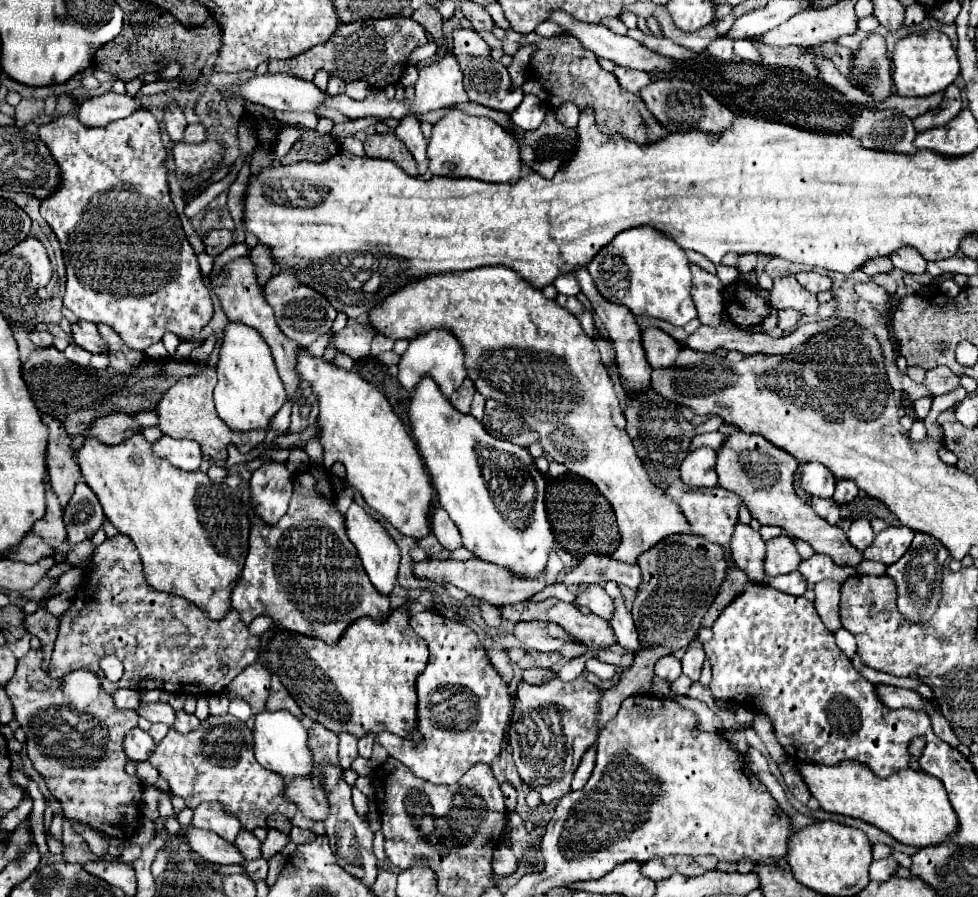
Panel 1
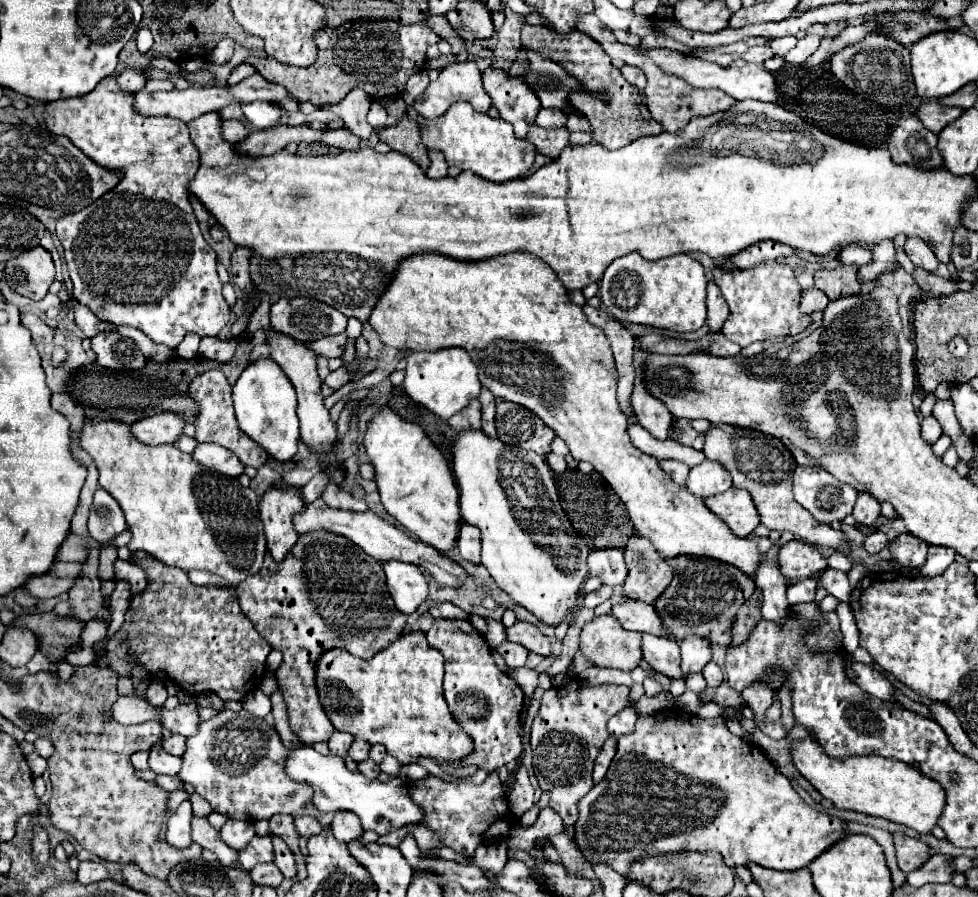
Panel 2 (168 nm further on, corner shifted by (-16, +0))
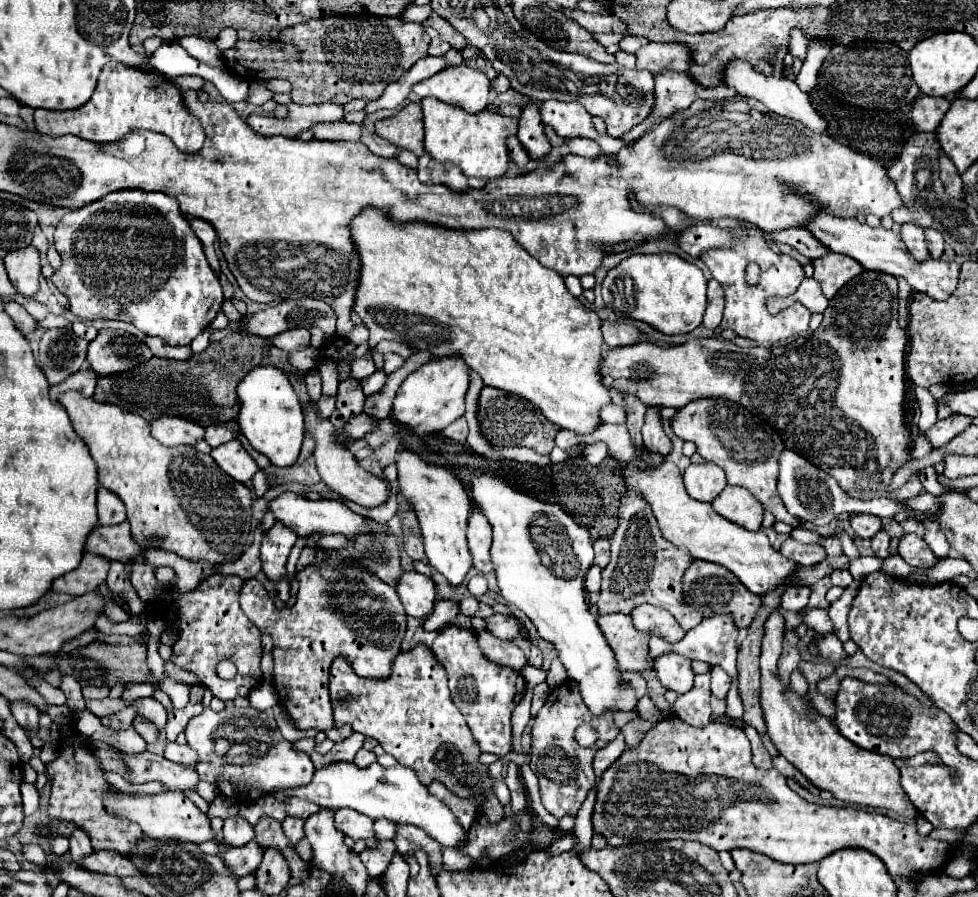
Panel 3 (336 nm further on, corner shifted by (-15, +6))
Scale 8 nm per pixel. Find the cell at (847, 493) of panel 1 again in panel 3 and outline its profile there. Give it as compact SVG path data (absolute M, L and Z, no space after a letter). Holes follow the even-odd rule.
M855 514L851 518L851 526L855 530L855 536L861 538L871 538L881 530L881 518L875 514Z

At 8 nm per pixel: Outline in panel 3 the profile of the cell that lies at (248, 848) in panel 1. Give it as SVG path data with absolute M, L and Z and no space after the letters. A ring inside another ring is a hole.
M251 840L245 846L237 846L237 848L229 848L227 852L223 852L223 860L227 862L227 866L231 866L231 872L237 876L243 874L251 874L257 870L261 858L263 858L263 848Z

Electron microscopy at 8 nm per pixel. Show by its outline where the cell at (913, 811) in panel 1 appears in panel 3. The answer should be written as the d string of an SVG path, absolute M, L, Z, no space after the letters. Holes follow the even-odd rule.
M775 608L765 622L759 667L761 702L767 722L767 734L777 746L779 754L787 758L819 790L829 790L841 802L891 810L911 820L917 818L919 810L915 810L913 802L901 788L901 770L895 766L893 758L877 752L867 752L853 742L847 742L839 732L835 732L835 726L831 726L831 718L811 714L809 708L801 702L801 696L785 692L783 684L777 682L777 664L783 652L783 630L785 618L781 614L781 608Z

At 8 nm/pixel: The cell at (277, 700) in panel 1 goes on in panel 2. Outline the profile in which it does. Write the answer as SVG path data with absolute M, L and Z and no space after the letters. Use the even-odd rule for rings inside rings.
M312 532L300 536L298 544L278 564L272 560L270 554L266 554L260 572L256 576L248 576L244 584L238 584L236 592L242 612L260 632L260 636L274 650L280 650L284 654L276 676L280 692L284 694L284 700L288 704L290 728L306 744L328 742L334 726L328 720L316 692L316 658L320 658L320 652L328 648L346 648L352 656L370 660L376 652L384 650L386 644L392 644L392 640L396 640L406 626L408 616L396 610L386 590L382 564L378 564L378 560L372 560L372 556L366 556L360 548L356 548L350 540L342 536L334 536L330 532Z

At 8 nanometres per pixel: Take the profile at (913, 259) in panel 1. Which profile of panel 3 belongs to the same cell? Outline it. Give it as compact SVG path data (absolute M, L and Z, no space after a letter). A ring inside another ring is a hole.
M903 224L901 226L901 238L903 238L905 246L909 248L909 252L919 262L931 260L931 254L927 250L927 244L925 244L925 238L923 238L923 228L921 226L917 226L917 224Z

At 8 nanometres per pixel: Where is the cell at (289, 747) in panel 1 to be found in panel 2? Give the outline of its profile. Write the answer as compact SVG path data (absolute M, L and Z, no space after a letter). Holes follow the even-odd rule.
M300 746L290 750L286 760L286 772L298 782L306 782L314 790L312 804L320 812L350 810L360 820L364 830L374 830L376 834L388 834L402 826L418 826L424 822L424 810L408 796L408 784L404 780L392 778L388 782L368 780L362 772L352 772L346 768L344 760L338 756L318 754L312 746Z

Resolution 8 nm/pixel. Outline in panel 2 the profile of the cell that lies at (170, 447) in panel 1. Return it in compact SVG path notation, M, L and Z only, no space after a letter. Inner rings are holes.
M198 444L198 448L192 454L202 466L212 468L216 472L222 472L226 476L242 476L244 474L244 464L226 448L220 444Z

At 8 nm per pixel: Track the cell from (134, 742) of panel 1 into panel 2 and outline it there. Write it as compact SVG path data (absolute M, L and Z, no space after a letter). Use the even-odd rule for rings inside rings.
M154 746L150 750L150 770L156 774L168 774L168 776L178 776L182 768L182 760L178 756L170 756L162 750L162 746Z

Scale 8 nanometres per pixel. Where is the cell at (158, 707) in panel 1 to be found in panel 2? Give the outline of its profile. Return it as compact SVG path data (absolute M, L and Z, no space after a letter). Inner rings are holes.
M120 696L112 704L112 718L120 724L140 724L144 720L158 720L158 708L138 696Z

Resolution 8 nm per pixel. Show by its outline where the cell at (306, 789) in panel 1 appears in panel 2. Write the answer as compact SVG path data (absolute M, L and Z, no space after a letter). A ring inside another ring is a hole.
M336 812L330 828L332 828L332 834L336 836L336 840L340 840L340 842L358 840L364 832L360 820L356 820L356 816L352 816L352 812Z

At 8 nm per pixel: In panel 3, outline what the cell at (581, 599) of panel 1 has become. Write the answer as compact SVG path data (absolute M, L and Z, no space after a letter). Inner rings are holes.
M651 604L637 606L629 616L637 630L647 632L651 636L659 636L671 644L679 642L685 634L685 630L675 622L675 618L671 618L671 614L667 614L667 610Z

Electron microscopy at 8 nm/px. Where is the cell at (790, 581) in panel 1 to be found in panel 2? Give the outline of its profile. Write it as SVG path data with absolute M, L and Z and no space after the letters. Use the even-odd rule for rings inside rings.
M798 580L788 588L788 602L790 606L800 604L800 602L814 602L814 594L816 594L816 580Z

